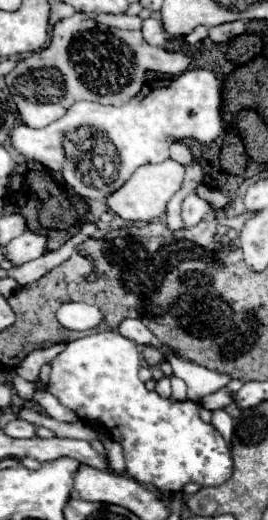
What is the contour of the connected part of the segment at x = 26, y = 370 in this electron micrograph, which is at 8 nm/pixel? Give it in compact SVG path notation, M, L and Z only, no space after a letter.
M57 344L57 346L51 346L51 348L43 348L43 350L31 352L31 354L21 362L21 374L23 374L27 380L37 380L39 368L41 368L45 362L51 362L61 350L63 350L63 344Z

